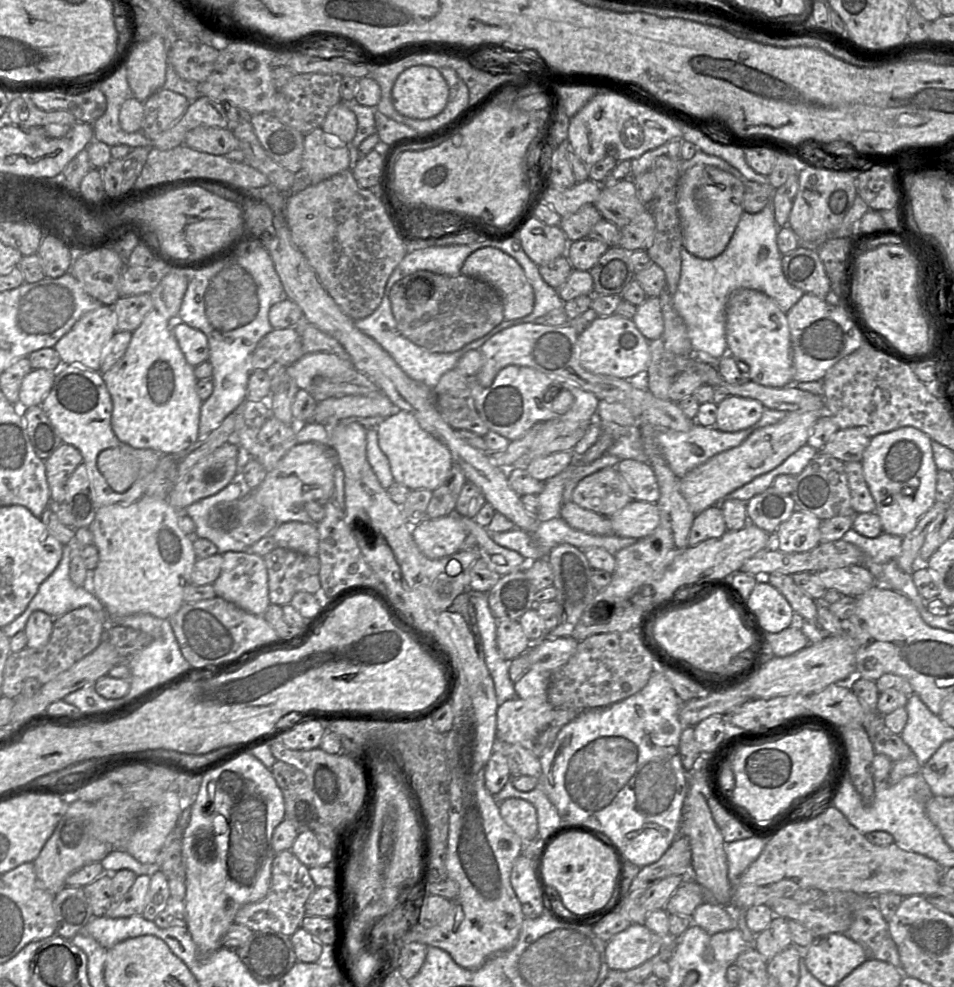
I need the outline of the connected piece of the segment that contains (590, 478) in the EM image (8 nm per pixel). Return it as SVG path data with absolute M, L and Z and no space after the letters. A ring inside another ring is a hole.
M605 468L582 478L571 496L578 506L610 517L631 502L631 490L616 468Z

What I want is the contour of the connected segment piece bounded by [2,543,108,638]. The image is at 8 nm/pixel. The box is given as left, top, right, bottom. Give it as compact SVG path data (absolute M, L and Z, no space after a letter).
M73 543L64 545L62 558L55 571L40 585L37 593L29 603L25 611L14 621L12 621L10 624L6 625L2 629L3 633L7 637L12 638L18 632L24 631L27 620L34 611L45 612L52 618L57 619L72 610L81 607L89 607L100 616L103 626L105 628L108 626L108 614L105 611L102 603L92 593L92 591L90 591L90 585L88 585L88 587L78 587L75 586L70 579L69 571L72 548Z

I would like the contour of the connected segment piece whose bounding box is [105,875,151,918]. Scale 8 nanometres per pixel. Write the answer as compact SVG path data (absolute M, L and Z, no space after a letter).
M149 875L137 876L132 887L129 889L129 891L125 894L120 902L113 902L112 897L112 904L105 912L105 916L110 918L124 918L130 917L132 915L142 915L146 904L146 896L149 890L150 879L151 877Z

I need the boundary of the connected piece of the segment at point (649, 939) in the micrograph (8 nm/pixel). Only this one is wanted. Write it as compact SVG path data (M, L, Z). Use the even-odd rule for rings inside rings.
M631 924L606 943L607 964L619 971L638 967L659 953L664 940L644 924Z

